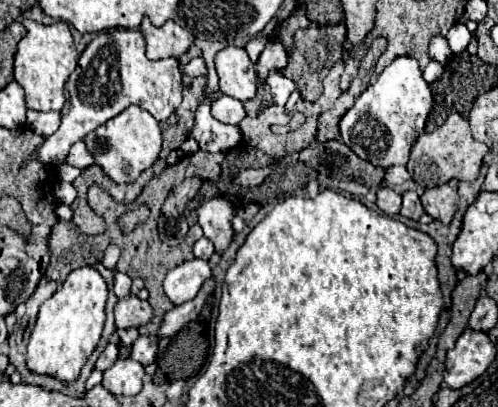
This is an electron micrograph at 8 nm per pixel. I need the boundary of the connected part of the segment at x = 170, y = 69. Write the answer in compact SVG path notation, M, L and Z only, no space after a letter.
M112 28L98 32L98 36L86 46L78 66L66 82L66 92L68 104L60 112L60 128L48 136L34 152L34 158L44 166L62 164L74 142L82 140L88 132L96 130L132 104L148 110L158 122L166 120L182 102L182 74L178 70L176 58L146 58L144 36L140 30Z

